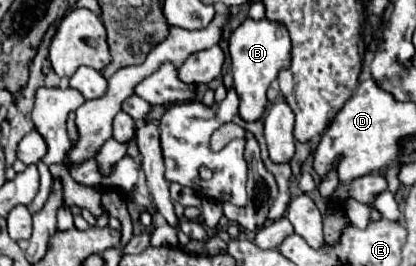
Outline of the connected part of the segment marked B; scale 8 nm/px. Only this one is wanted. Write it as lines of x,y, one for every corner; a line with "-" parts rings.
245,18
241,26
233,30
229,38
229,54
231,54
235,90
241,98
239,114
243,120
253,122
257,118
263,118
265,106
267,106
265,92
269,84
277,78
279,70
289,66
289,50
291,50
289,32
285,32
283,24
273,24
273,20

